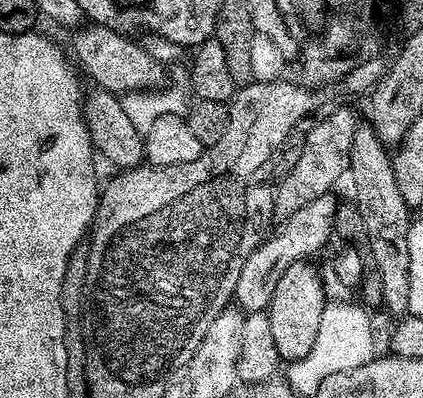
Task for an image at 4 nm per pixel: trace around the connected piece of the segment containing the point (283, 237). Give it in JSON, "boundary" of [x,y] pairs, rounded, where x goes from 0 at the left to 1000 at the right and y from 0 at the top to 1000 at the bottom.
{"boundary":[[[778,487],[742,497],[714,528],[704,528],[693,543],[678,545],[671,563],[652,585],[626,590],[610,621],[582,648],[572,678],[563,688],[558,711],[556,761],[579,786],[622,784],[643,756],[648,719],[657,719],[657,698],[686,678],[690,663],[704,663],[738,648],[738,641],[790,593],[790,555],[794,548],[797,495]]]}

